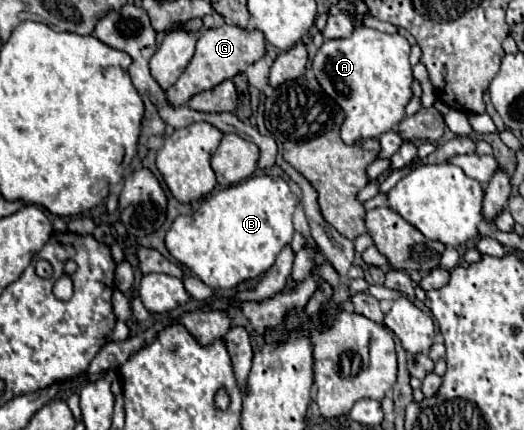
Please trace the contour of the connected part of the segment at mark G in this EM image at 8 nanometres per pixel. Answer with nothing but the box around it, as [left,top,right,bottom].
[167,25,265,105]

